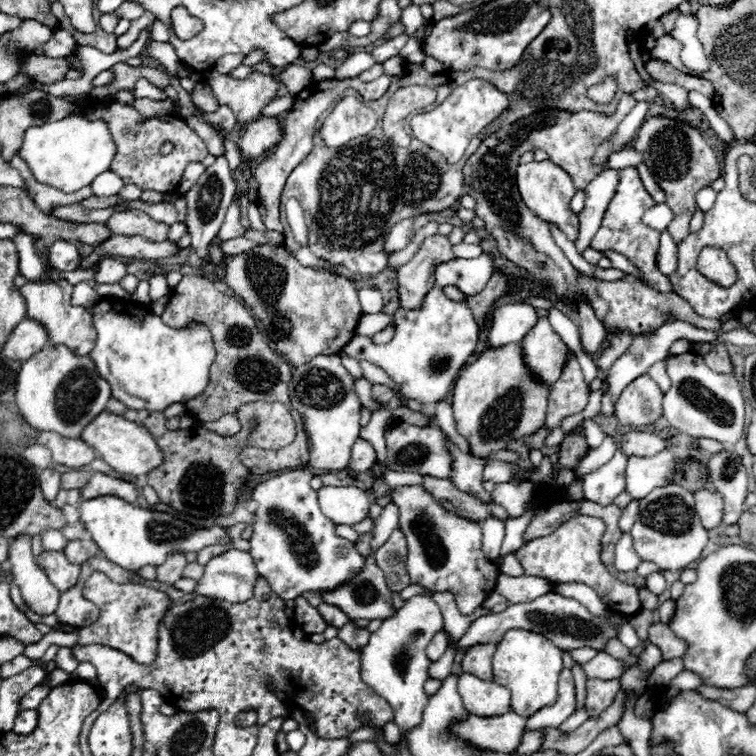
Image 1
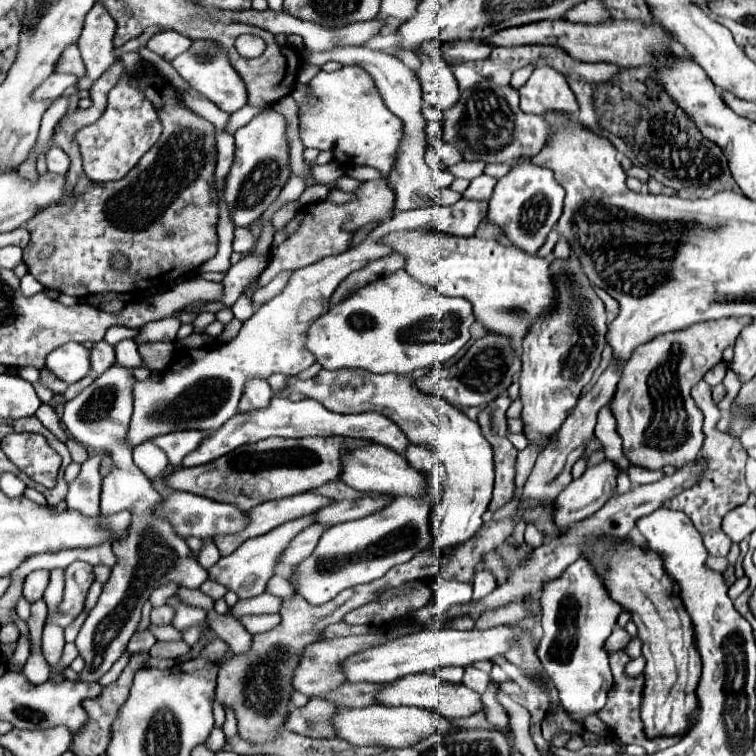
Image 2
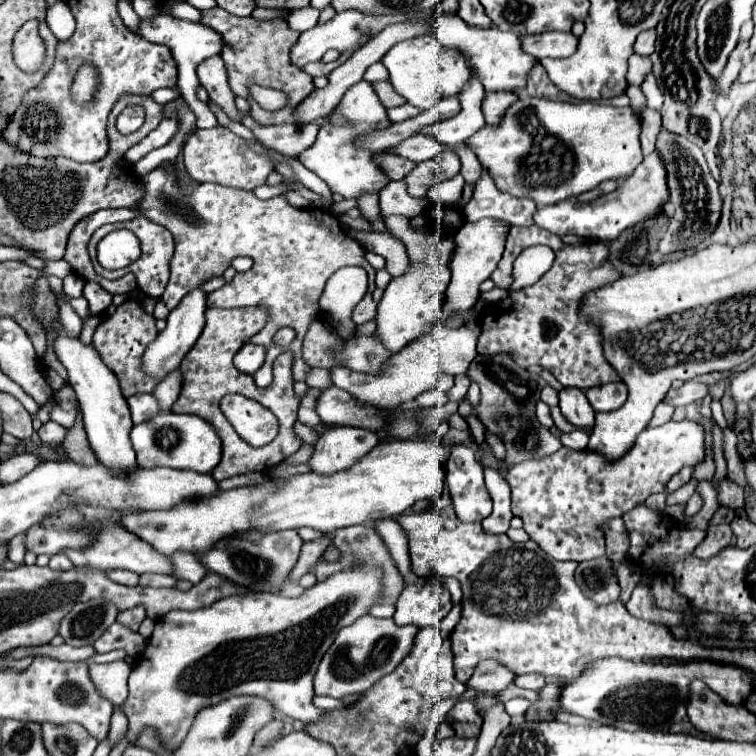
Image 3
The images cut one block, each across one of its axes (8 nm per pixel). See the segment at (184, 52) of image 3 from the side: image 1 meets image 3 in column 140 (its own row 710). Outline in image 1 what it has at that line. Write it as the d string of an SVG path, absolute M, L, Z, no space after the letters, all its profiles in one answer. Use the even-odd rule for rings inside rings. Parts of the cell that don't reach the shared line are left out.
M20 710L14 720L14 732L18 734L30 734L34 732L38 724L38 712L36 710Z

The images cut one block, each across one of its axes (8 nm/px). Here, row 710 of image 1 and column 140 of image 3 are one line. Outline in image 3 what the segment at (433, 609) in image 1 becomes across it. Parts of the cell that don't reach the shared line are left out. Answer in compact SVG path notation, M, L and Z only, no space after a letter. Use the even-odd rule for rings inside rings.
M134 394L128 398L128 406L132 412L132 422L142 424L160 412L158 402L152 394Z

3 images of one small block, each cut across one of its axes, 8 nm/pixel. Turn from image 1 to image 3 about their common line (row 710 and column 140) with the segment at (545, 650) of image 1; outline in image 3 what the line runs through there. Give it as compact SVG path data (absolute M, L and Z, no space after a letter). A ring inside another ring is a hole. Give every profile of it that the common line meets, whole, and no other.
M434 440L380 442L350 470L332 476L306 472L286 478L288 482L280 488L274 486L274 480L268 480L254 488L236 488L212 498L182 502L172 510L128 514L124 516L124 526L164 556L170 556L176 550L206 552L218 540L250 528L276 532L310 526L324 534L334 534L338 528L366 524L388 516L394 518L418 500L438 498L446 480L448 454L450 446Z

